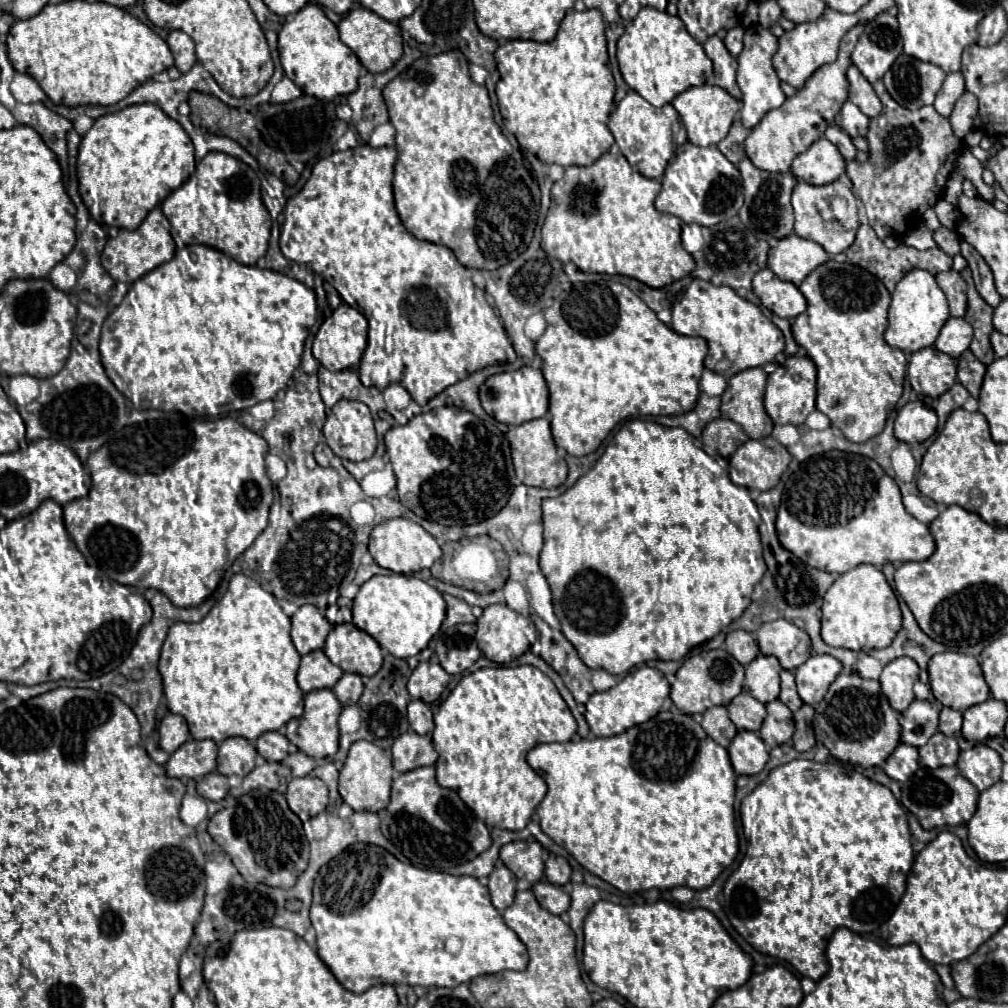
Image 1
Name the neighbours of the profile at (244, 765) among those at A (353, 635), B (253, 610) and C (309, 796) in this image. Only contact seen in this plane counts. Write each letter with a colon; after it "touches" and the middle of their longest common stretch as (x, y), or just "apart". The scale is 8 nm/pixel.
A: apart
B: touches (240, 736)
C: apart

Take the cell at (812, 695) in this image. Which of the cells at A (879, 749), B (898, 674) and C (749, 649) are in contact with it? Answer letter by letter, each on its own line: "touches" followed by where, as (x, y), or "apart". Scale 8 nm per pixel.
A: touches (828, 689)
B: apart
C: apart

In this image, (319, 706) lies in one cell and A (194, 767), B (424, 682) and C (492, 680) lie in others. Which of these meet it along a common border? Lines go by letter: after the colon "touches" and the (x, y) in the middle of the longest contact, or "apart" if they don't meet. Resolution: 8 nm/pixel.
A: apart
B: apart
C: apart

